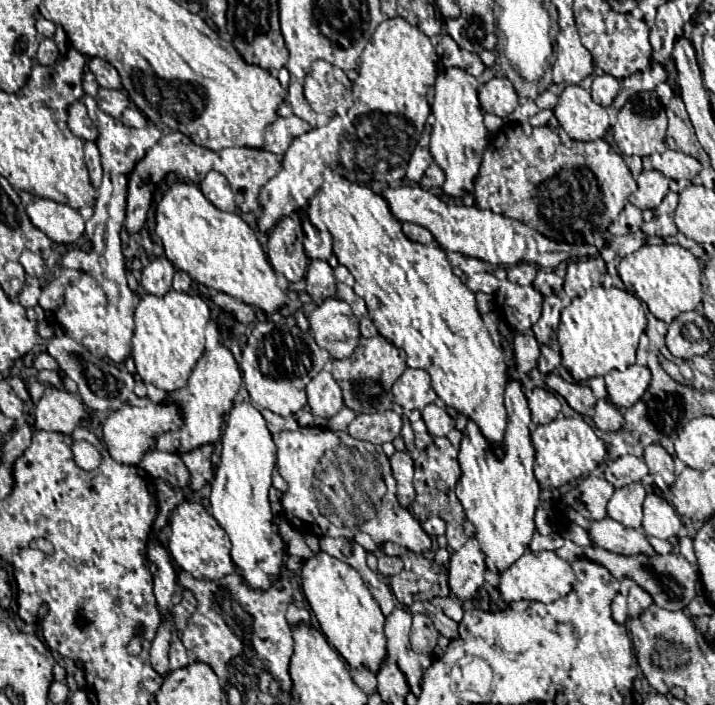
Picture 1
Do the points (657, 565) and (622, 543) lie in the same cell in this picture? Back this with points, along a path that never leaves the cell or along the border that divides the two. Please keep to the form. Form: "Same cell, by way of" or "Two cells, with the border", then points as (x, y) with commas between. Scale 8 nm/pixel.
Two cells, with the border (593, 546), (606, 549), (610, 553), (625, 556), (646, 554), (648, 557), (652, 557), (655, 554)

